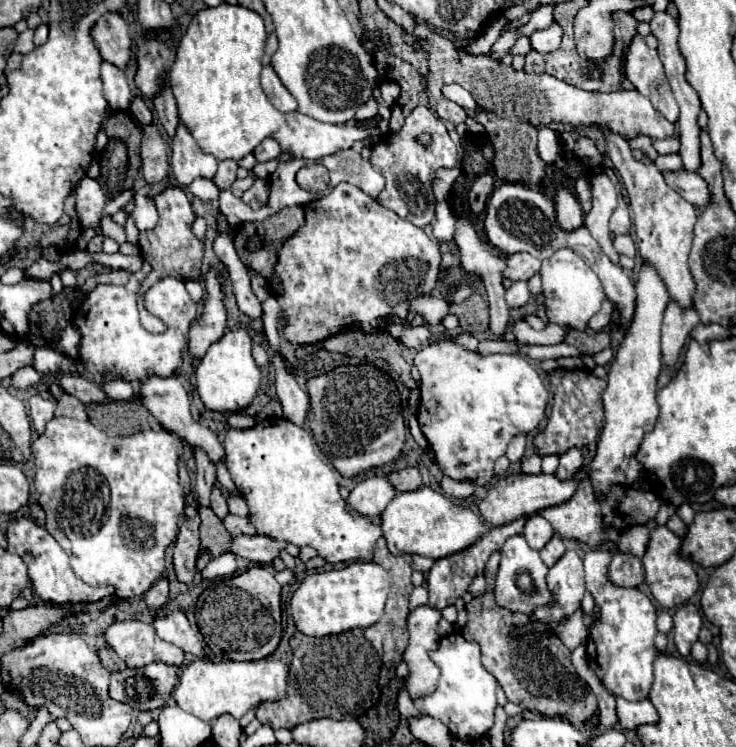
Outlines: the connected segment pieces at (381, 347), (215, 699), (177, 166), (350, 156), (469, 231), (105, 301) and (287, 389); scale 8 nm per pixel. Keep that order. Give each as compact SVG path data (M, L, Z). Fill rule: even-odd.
M345 330L339 336L327 338L323 342L323 348L327 352L339 352L345 356L355 356L361 360L385 360L401 378L403 386L411 392L417 388L417 382L413 380L409 372L409 364L403 360L401 350L397 348L397 340L391 334L377 332L377 334L363 334L357 330Z
M267 656L253 662L233 662L221 660L211 662L197 658L187 664L179 676L179 684L175 686L173 698L181 708L195 714L205 722L213 722L221 714L231 714L233 718L241 718L247 710L257 708L261 702L283 700L289 684L289 662L283 658Z
M179 124L171 148L173 148L171 152L173 176L181 186L189 186L197 176L205 178L215 176L217 158L203 154L183 124Z
M351 148L325 156L319 160L319 164L323 164L329 170L331 182L327 190L337 186L339 182L349 182L361 188L371 198L377 198L377 194L385 188L385 178L379 172L375 172L371 164L363 160L361 154L353 152Z
M459 214L457 216L457 224L455 224L455 236L453 236L455 244L459 246L459 252L461 252L461 264L465 268L467 274L477 274L483 284L485 284L485 290L487 290L487 296L489 296L489 308L491 308L491 324L489 328L493 330L493 334L503 334L507 324L509 324L509 306L505 302L505 286L503 286L503 270L507 266L507 258L497 258L493 256L491 252L487 252L485 244L481 242L481 238L477 236L475 232L475 226L473 222L465 216L465 214Z
M145 262L137 274L131 274L125 286L99 284L85 298L77 322L83 334L79 358L87 366L87 376L91 376L95 382L101 382L107 376L123 380L145 380L149 374L171 376L177 370L177 366L181 366L183 352L187 350L187 332L195 318L195 302L189 296L185 296L183 324L169 324L169 328L161 334L147 332L139 322L137 290L149 270L151 266Z
M263 342L263 346L267 348L269 352L269 358L271 358L271 364L275 366L277 370L277 396L281 400L281 406L283 406L283 416L287 420L291 420L293 424L297 426L303 426L305 424L305 418L307 418L307 410L309 410L309 396L303 388L299 388L299 384L295 382L295 378L287 372L285 368L285 360L273 352L267 342Z

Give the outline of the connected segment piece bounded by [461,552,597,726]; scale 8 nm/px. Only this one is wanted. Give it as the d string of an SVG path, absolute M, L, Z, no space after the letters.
M493 552L485 566L487 590L481 596L475 596L465 606L469 620L461 630L461 634L465 636L465 640L477 642L481 646L483 666L497 678L509 702L519 704L521 708L547 718L567 718L575 726L583 724L597 712L597 698L593 696L585 680L581 680L579 674L575 672L575 666L571 664L571 652L555 634L527 632L523 636L513 636L515 628L529 624L529 616L523 616L519 612L509 612L497 606L493 598L497 568L499 568L499 552Z

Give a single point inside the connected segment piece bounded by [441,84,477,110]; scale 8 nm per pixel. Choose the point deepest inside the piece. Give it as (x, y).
(454, 92)

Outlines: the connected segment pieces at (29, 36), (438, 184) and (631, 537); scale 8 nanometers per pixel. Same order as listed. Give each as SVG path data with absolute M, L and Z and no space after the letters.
M33 30L21 32L19 38L17 38L17 42L15 42L15 52L25 56L25 54L33 52L33 48L35 48L35 44L33 44Z
M443 170L443 174L439 174L439 172L435 172L437 176L435 176L435 180L433 180L433 192L435 192L435 198L437 200L447 200L447 196L449 196L449 186L453 184L453 180L451 180L451 170Z
M637 526L637 528L629 528L627 532L621 534L619 540L619 550L621 552L631 552L637 558L645 556L645 548L649 544L649 528L647 526Z

